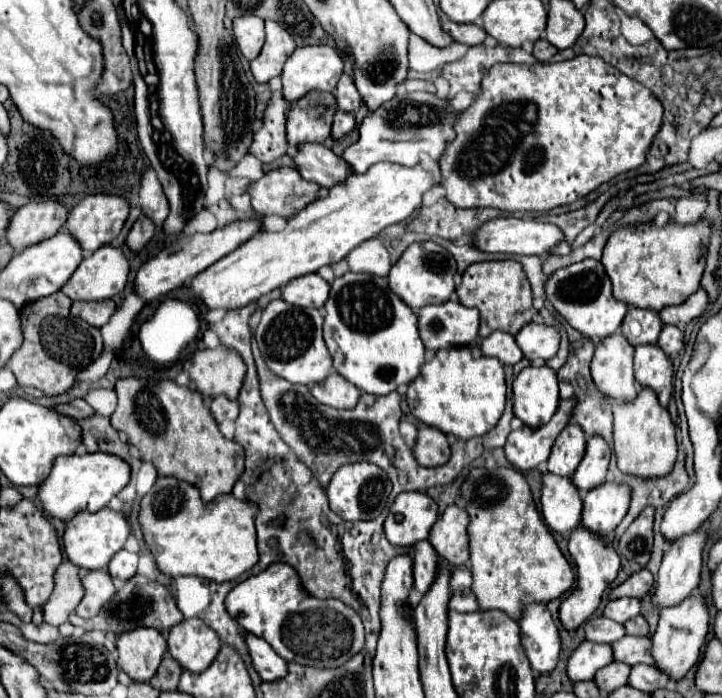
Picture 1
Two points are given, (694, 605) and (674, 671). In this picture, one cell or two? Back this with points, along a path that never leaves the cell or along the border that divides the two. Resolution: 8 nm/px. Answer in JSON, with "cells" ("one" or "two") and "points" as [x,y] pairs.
{"cells":"one","points":[[694,638],[675,666]]}

